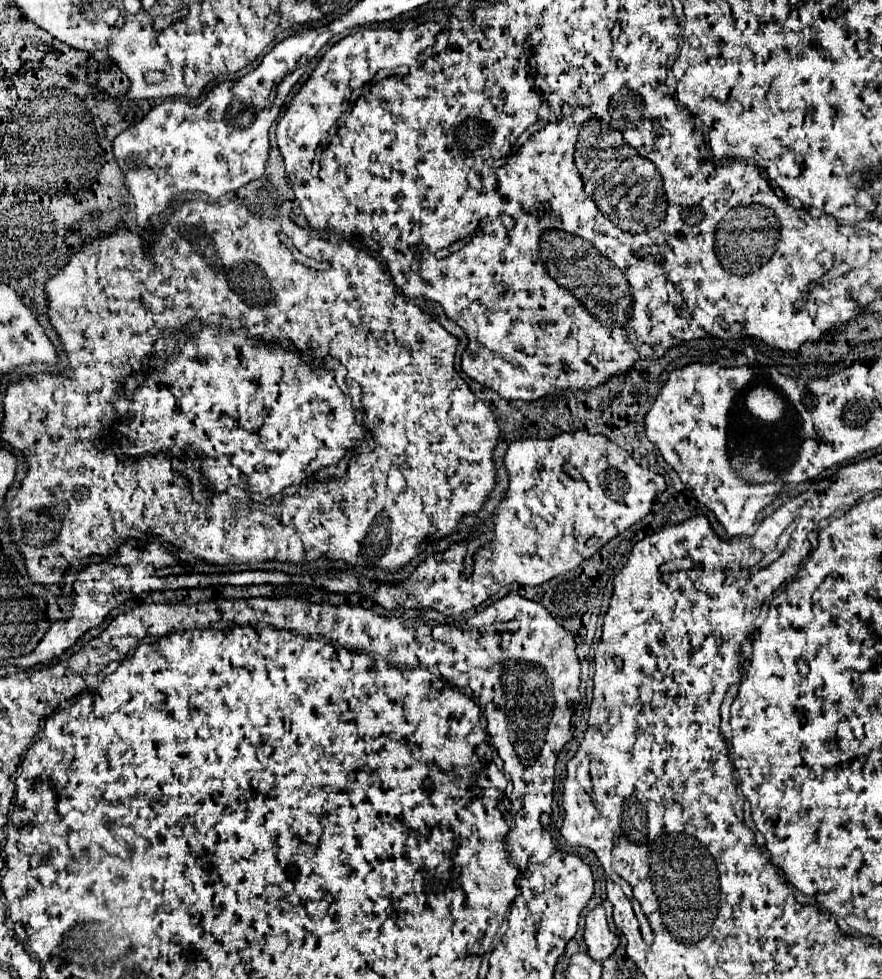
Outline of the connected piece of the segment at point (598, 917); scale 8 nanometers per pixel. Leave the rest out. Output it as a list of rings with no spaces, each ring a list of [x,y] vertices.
[[[602,905],[592,909],[586,917],[586,931],[584,931],[584,941],[588,945],[588,955],[594,961],[604,961],[610,957],[616,947],[618,947],[618,935],[610,931],[606,911]]]

